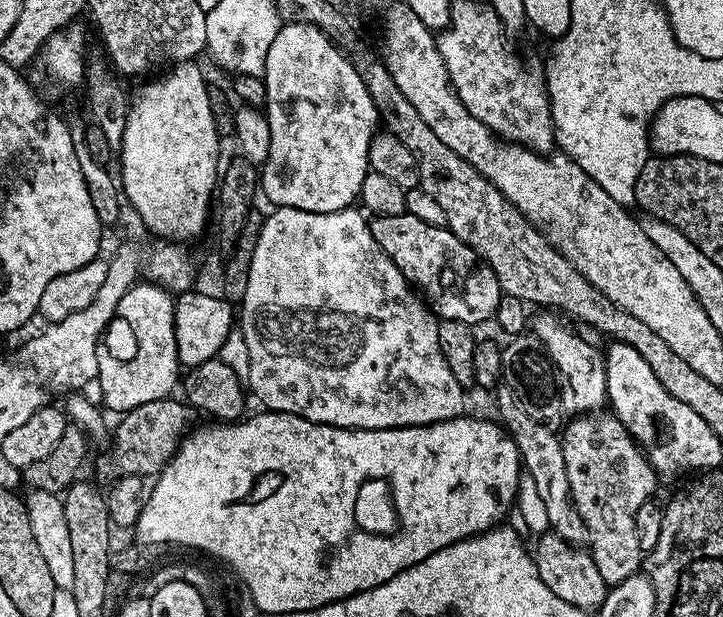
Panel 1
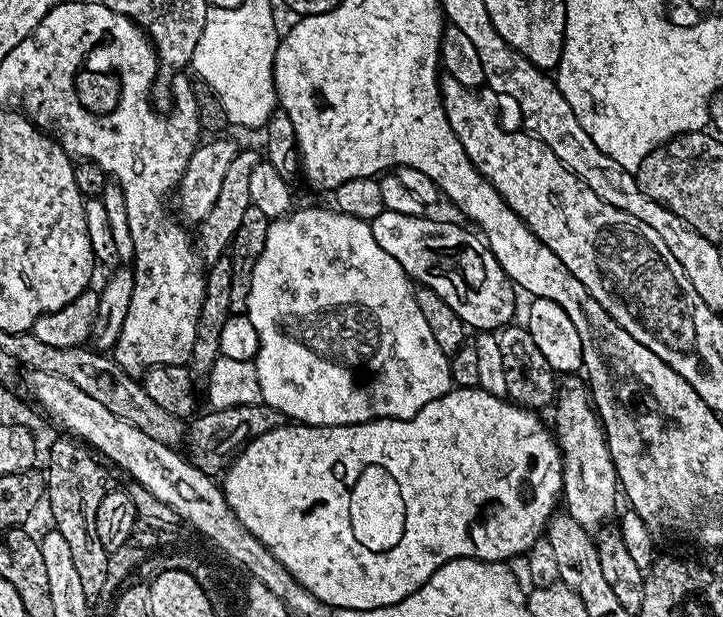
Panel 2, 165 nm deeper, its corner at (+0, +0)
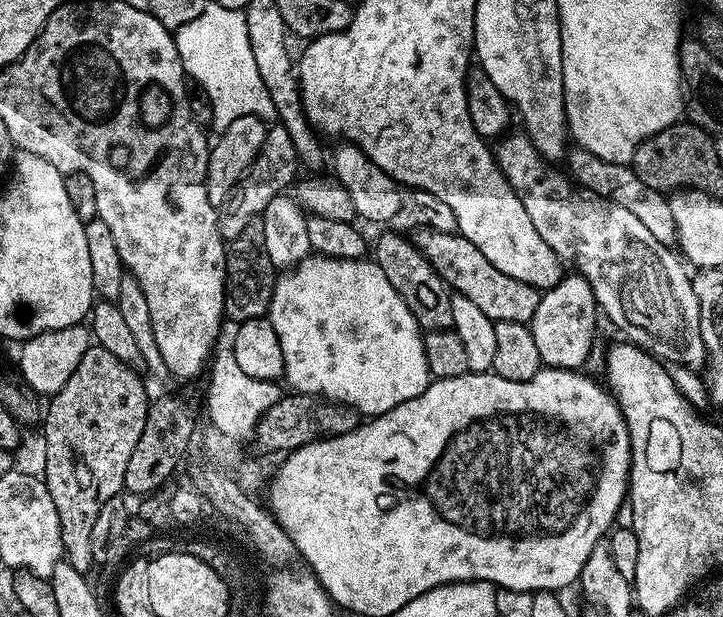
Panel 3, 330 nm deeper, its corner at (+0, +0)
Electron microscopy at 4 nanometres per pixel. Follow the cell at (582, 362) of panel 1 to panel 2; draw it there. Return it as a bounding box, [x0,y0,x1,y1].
[554,374,618,534]

